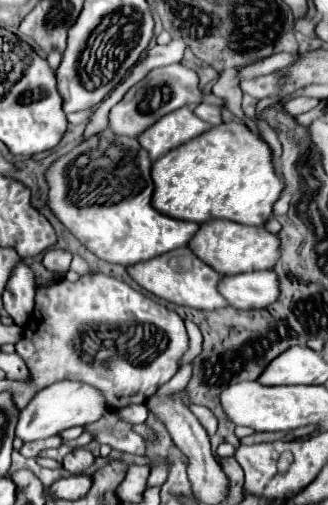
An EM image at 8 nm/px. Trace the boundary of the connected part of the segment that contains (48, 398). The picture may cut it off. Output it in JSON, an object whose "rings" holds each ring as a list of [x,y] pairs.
{"rings":[[[56,382],[54,386],[44,388],[38,392],[32,402],[20,412],[20,420],[16,426],[16,436],[22,442],[34,442],[34,440],[44,440],[48,436],[56,436],[66,428],[72,426],[86,426],[94,420],[98,420],[106,412],[106,402],[98,390],[94,390],[88,384],[82,382]]]}

